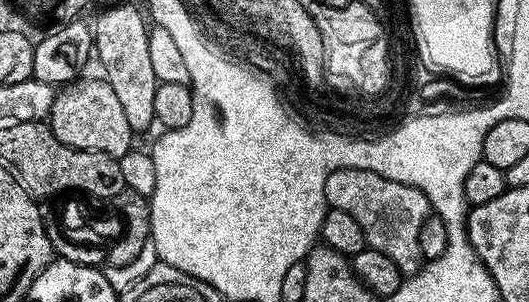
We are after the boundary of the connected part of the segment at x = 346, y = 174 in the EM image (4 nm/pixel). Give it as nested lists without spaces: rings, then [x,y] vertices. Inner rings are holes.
[[[344,168],[335,170],[327,178],[325,202],[329,208],[347,210],[347,214],[359,222],[366,245],[379,250],[379,254],[387,254],[400,272],[421,271],[423,257],[419,250],[419,230],[423,230],[423,222],[430,216],[431,209],[427,197],[415,190],[415,186],[391,182],[391,178],[383,178],[383,174],[371,170]]]

